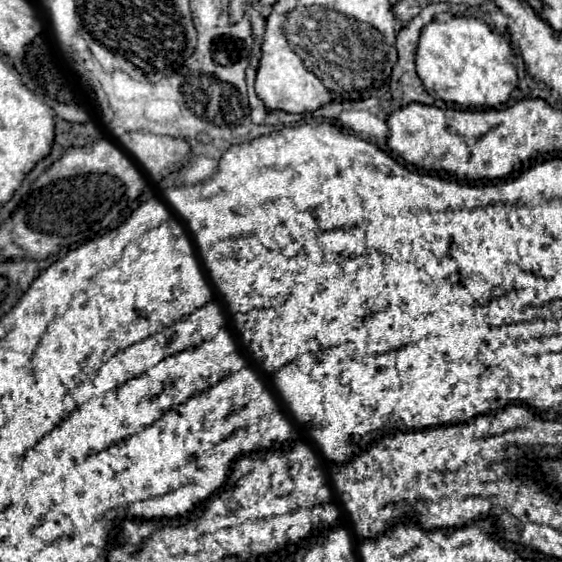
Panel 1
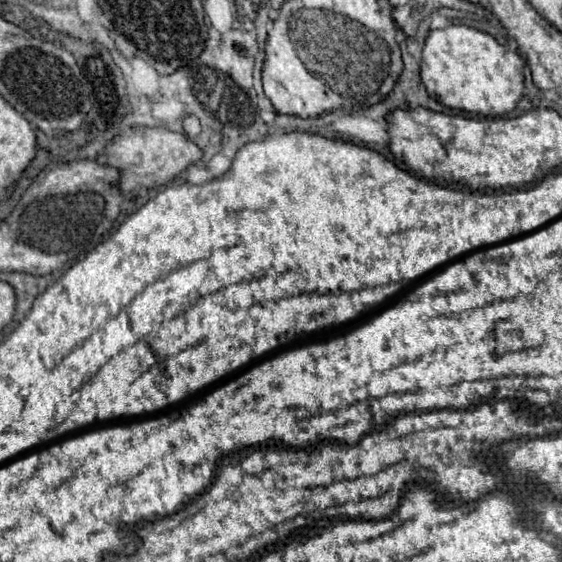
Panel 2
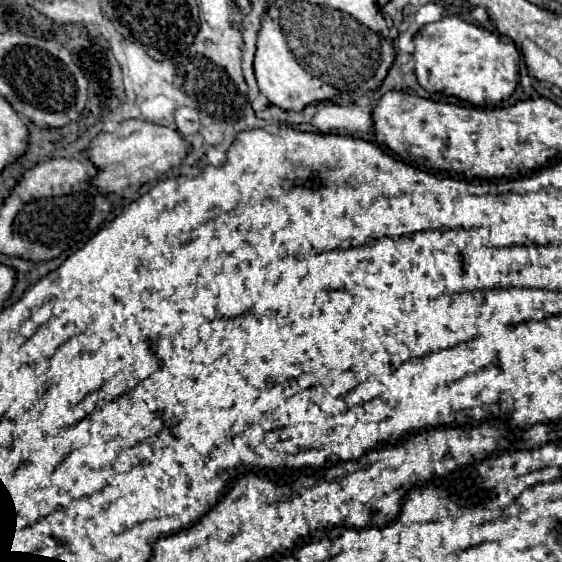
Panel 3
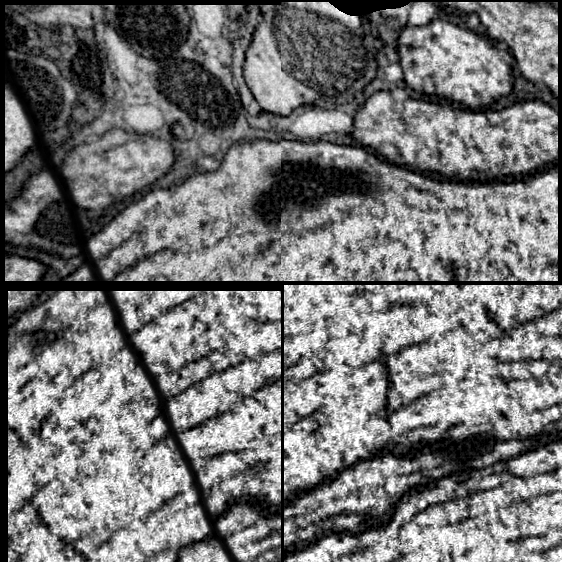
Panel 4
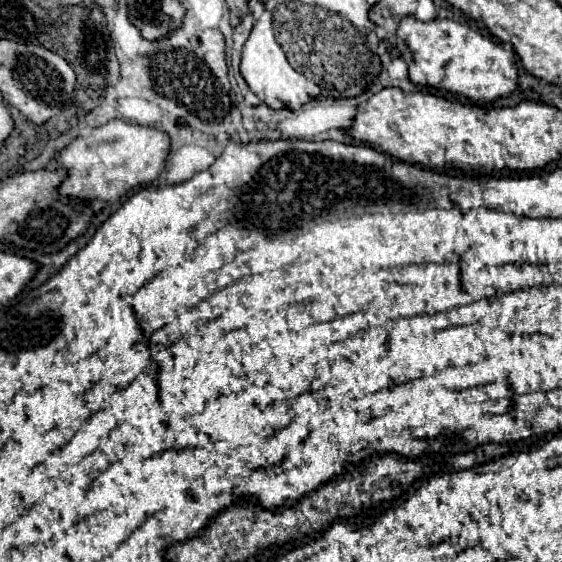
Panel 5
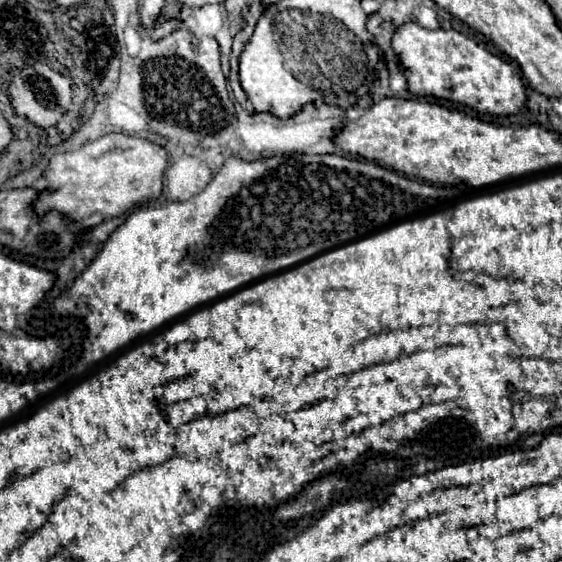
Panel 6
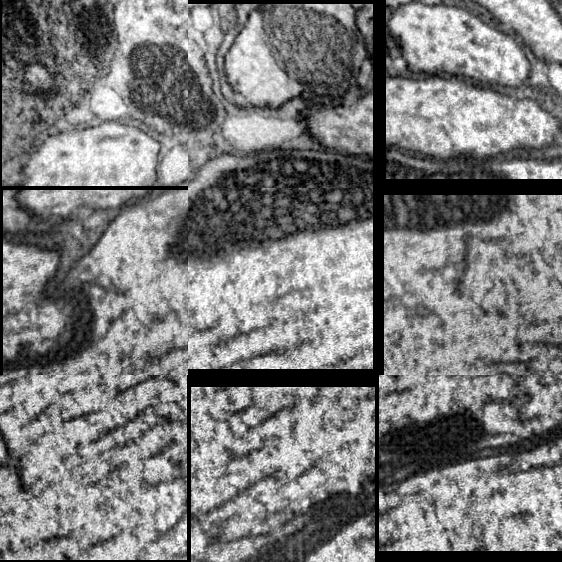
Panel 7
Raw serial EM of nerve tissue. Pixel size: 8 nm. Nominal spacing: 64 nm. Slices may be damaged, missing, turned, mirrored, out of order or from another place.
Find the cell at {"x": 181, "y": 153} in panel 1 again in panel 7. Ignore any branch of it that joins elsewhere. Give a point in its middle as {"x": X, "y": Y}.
{"x": 100, "y": 166}

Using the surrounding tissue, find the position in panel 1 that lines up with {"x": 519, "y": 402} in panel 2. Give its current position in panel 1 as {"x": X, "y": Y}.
{"x": 515, "y": 416}

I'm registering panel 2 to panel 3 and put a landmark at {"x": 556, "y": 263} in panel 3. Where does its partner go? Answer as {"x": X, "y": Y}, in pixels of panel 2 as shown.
{"x": 552, "y": 253}

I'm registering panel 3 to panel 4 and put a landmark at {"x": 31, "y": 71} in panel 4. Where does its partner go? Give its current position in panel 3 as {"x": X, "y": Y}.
{"x": 42, "y": 60}

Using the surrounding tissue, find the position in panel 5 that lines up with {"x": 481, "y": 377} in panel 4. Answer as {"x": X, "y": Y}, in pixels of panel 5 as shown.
{"x": 483, "y": 372}

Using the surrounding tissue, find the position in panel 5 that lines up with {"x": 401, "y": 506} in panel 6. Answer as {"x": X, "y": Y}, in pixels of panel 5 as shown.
{"x": 405, "y": 514}

